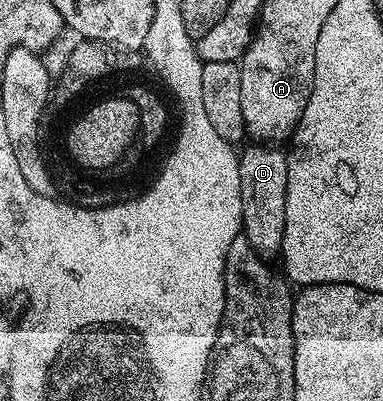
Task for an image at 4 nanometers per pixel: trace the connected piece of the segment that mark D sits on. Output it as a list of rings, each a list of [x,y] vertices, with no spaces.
[[[254,142],[250,145],[252,146],[239,153],[238,160],[242,201],[241,233],[257,254],[277,255],[284,240],[284,200],[288,188],[287,153],[272,144]]]

